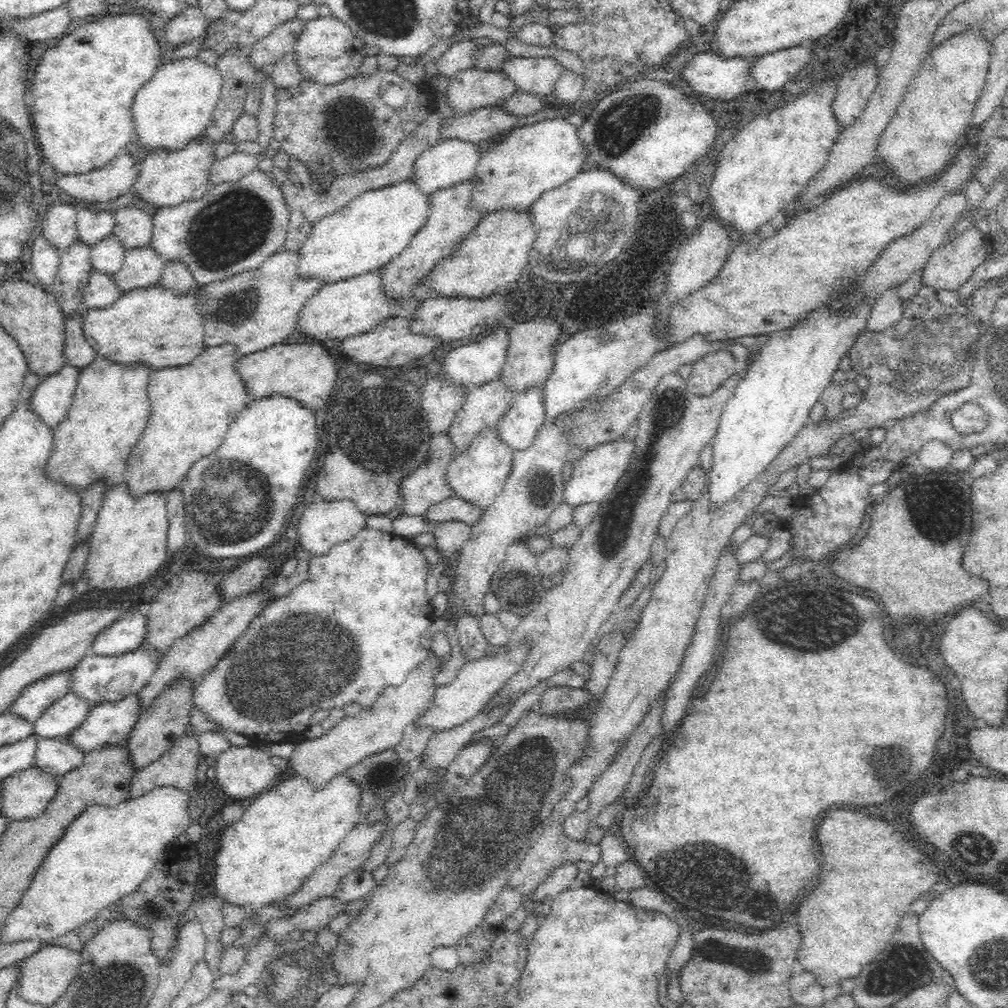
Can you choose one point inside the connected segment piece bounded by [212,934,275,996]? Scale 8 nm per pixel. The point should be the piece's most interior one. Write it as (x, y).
(244, 980)

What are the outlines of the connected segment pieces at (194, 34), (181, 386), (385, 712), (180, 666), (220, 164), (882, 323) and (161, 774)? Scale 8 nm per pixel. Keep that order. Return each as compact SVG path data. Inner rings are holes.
M189 5L177 12L172 20L165 22L162 34L159 38L170 46L178 47L184 43L190 43L201 38L206 32L206 28L210 23L200 7Z
M231 344L205 348L192 362L182 366L153 369L149 374L147 395L150 412L142 436L127 460L125 486L132 499L142 499L152 492L168 493L176 489L189 468L222 444L224 435L235 416L250 402L233 364L240 356L233 354Z
M429 650L427 657L412 668L399 685L386 685L376 700L364 705L356 716L345 716L334 728L314 740L304 735L296 738L292 741L294 751L288 759L296 776L308 777L314 785L323 785L338 773L346 773L363 758L398 744L405 728L419 718L432 700L439 687L436 684L436 674L442 675L445 665L442 657Z
M258 587L248 594L237 596L223 606L212 616L208 617L203 623L195 626L190 632L187 632L182 638L177 639L168 652L165 653L156 674L150 678L150 682L138 692L140 703L144 710L176 677L184 675L188 679L199 680L200 677L211 669L220 659L222 659L235 643L241 638L242 634L250 628L252 620L260 616L270 604L277 598L272 594L268 587Z
M235 151L210 166L207 182L211 185L222 182L236 182L248 172L258 169L259 157L244 151Z
M900 283L891 284L877 296L865 332L868 329L874 329L876 332L876 329L879 331L888 328L900 320L903 314L903 306L898 295L900 285Z
M184 733L158 760L137 769L130 786L131 798L159 786L172 785L186 790L199 784L197 760L202 756L202 749L198 740L196 734Z

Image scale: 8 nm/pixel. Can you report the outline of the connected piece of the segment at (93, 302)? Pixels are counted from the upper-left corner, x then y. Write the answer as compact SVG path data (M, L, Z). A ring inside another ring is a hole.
M93 270L82 293L83 304L87 309L104 309L114 305L120 295L111 275Z

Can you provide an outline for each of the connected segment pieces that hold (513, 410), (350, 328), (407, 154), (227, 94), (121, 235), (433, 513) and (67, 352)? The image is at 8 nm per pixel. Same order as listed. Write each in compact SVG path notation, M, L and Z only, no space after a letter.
M542 385L518 392L515 401L498 422L498 435L516 451L528 448L538 430L548 421Z
M379 270L367 272L360 276L323 284L302 308L297 312L293 330L298 336L307 338L306 342L325 343L327 340L344 340L371 329L380 319L396 316L411 316L415 306L420 302L419 288L416 288L416 298L402 300L398 305L390 307L383 298L381 284L379 284Z
M439 94L436 98L436 106L434 112L431 112L394 150L392 156L388 158L388 162L378 168L370 168L364 171L356 171L352 173L342 173L334 176L327 191L323 194L313 194L309 189L302 188L291 179L287 179L279 186L282 193L286 208L289 212L298 210L300 214L304 214L304 218L308 222L318 222L322 217L336 212L342 208L347 202L350 202L356 196L368 192L368 190L380 190L392 184L400 184L400 182L408 181L412 174L414 161L431 146L434 146L439 140L439 122L443 118L451 117L454 114L452 109L446 105L446 97Z
M240 49L229 51L225 53L216 64L214 68L217 70L217 74L221 76L221 92L218 96L218 101L215 104L215 109L210 119L210 122L206 125L203 130L202 137L207 138L208 142L215 144L217 142L221 143L224 136L232 130L233 122L245 112L243 109L243 100L246 90L252 86L252 84L259 84L263 86L262 80L259 80L260 69L251 68L250 63L248 63L248 50Z
M132 205L116 210L113 215L113 235L120 241L119 245L125 252L149 244L153 229L150 213Z
M460 495L449 496L446 500L442 500L439 504L434 504L428 508L426 516L433 522L446 522L458 520L470 526L474 525L485 514L485 507L478 504L467 502Z
M76 314L76 316L65 318L65 339L62 351L65 365L79 370L97 358L97 354L89 347L84 335L81 334L81 316L82 314Z

